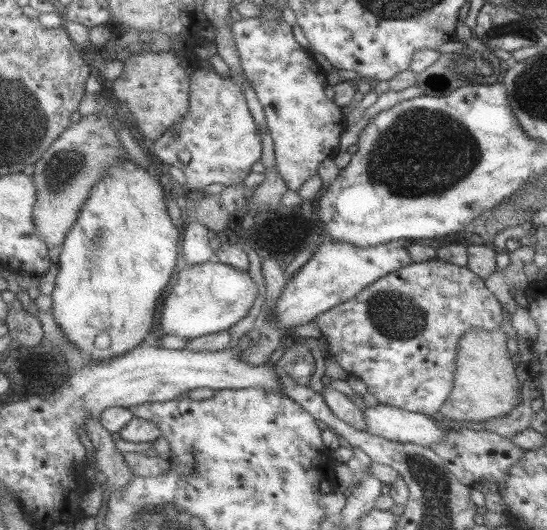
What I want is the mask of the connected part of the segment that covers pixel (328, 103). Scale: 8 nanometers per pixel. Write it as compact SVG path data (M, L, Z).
M261 16L241 19L232 23L232 30L240 54L241 64L247 81L253 87L259 102L264 108L267 128L275 145L276 169L287 182L288 187L297 192L301 187L319 173L320 165L328 157L340 151L342 133L347 130L348 123L340 105L334 98L325 95L327 72L315 61L313 52L295 39L293 27L287 21L265 21Z

